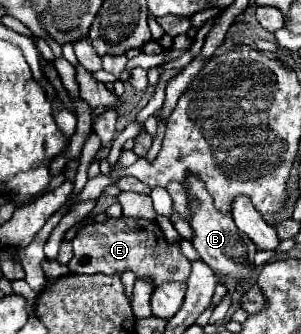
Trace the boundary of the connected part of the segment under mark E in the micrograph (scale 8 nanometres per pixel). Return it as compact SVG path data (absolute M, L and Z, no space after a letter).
M107 219L103 223L89 223L77 229L73 239L71 273L125 273L133 271L135 277L149 277L153 285L165 281L187 281L191 273L191 261L181 255L179 243L167 243L161 227L147 219Z

